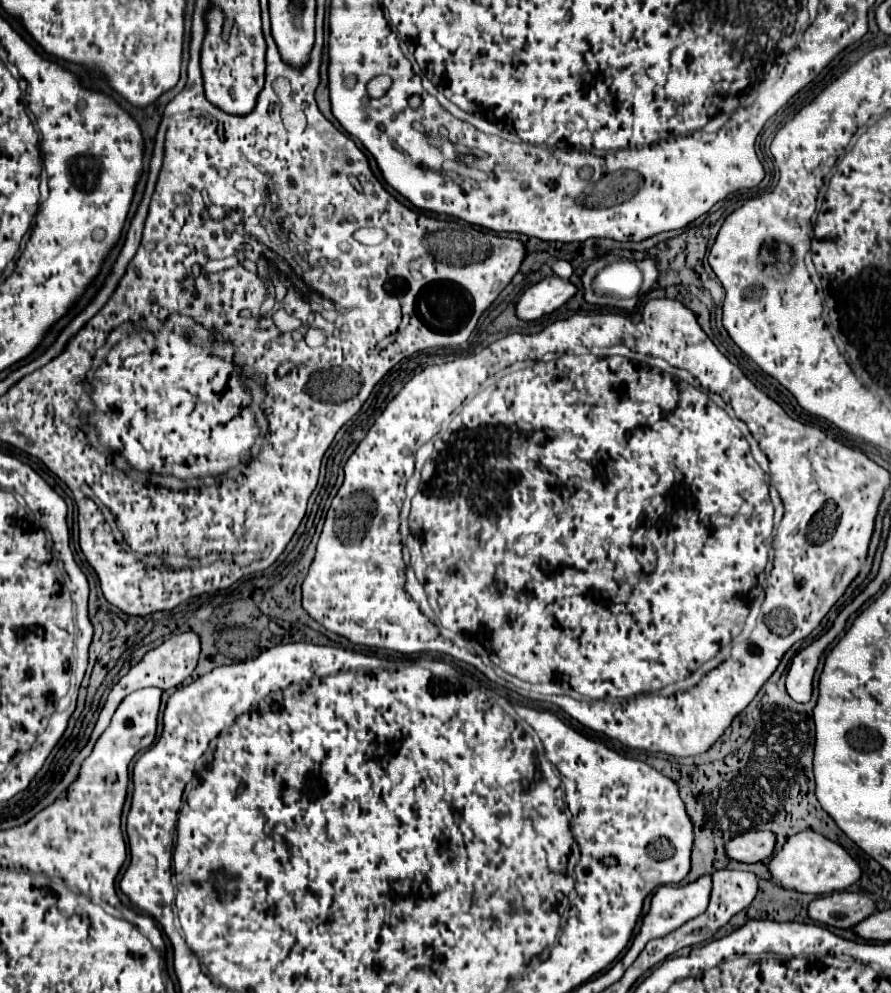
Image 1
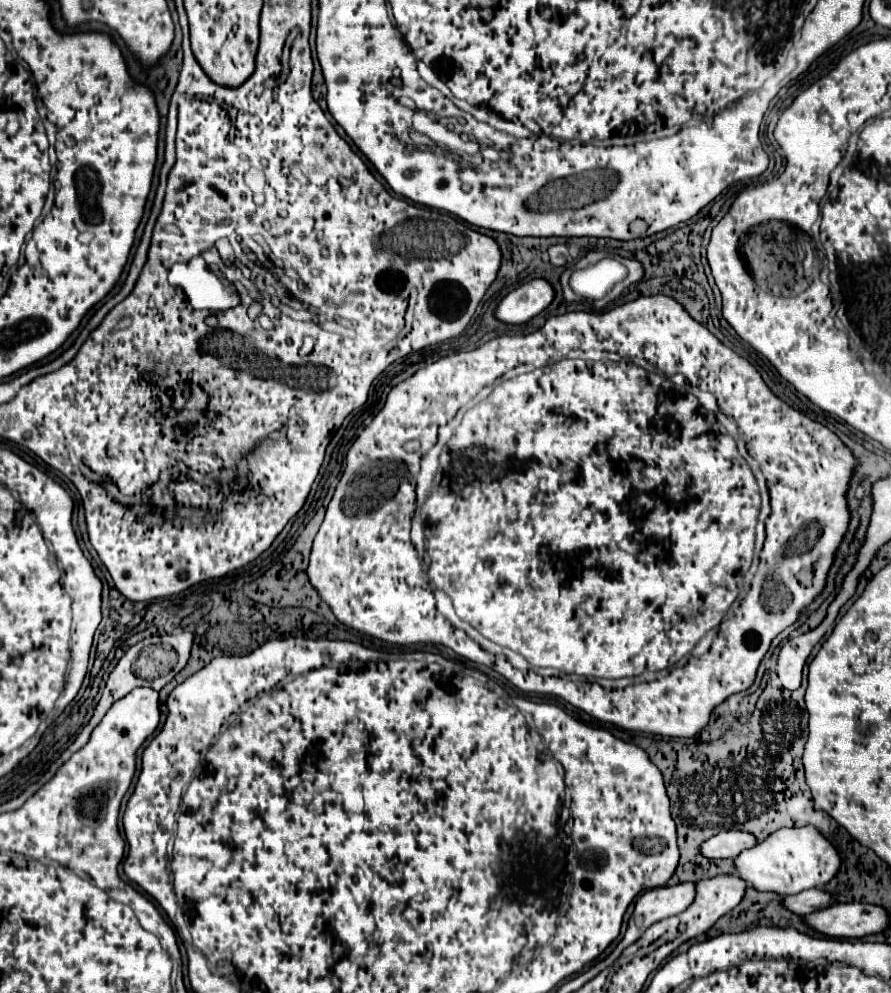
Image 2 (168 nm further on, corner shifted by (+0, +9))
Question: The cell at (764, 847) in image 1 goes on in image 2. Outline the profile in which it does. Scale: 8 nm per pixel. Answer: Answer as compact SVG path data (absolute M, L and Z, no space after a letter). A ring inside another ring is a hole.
M726 830L702 844L702 854L706 858L734 858L742 850L756 846L756 838L750 832L738 832L738 830Z

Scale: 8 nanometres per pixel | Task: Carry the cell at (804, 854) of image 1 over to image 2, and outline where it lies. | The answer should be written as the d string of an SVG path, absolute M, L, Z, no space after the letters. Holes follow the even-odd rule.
M800 826L776 830L764 842L740 852L734 864L738 868L738 874L756 890L778 892L782 896L788 896L808 888L824 888L840 870L842 858L832 846L832 842L828 842L818 828Z

